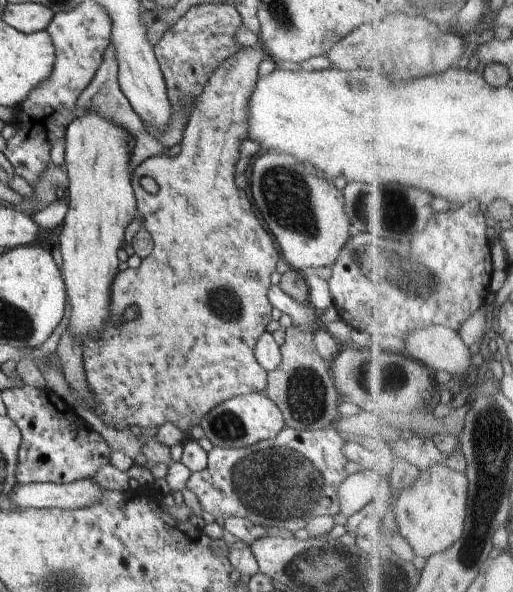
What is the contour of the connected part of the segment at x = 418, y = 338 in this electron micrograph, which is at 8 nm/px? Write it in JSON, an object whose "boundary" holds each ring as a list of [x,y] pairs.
{"boundary":[[[433,325],[424,329],[417,329],[405,341],[405,349],[400,349],[414,360],[419,359],[426,365],[448,371],[451,374],[458,374],[460,378],[466,377],[468,369],[472,365],[472,348],[466,344],[462,334],[458,330],[445,325]]]}

